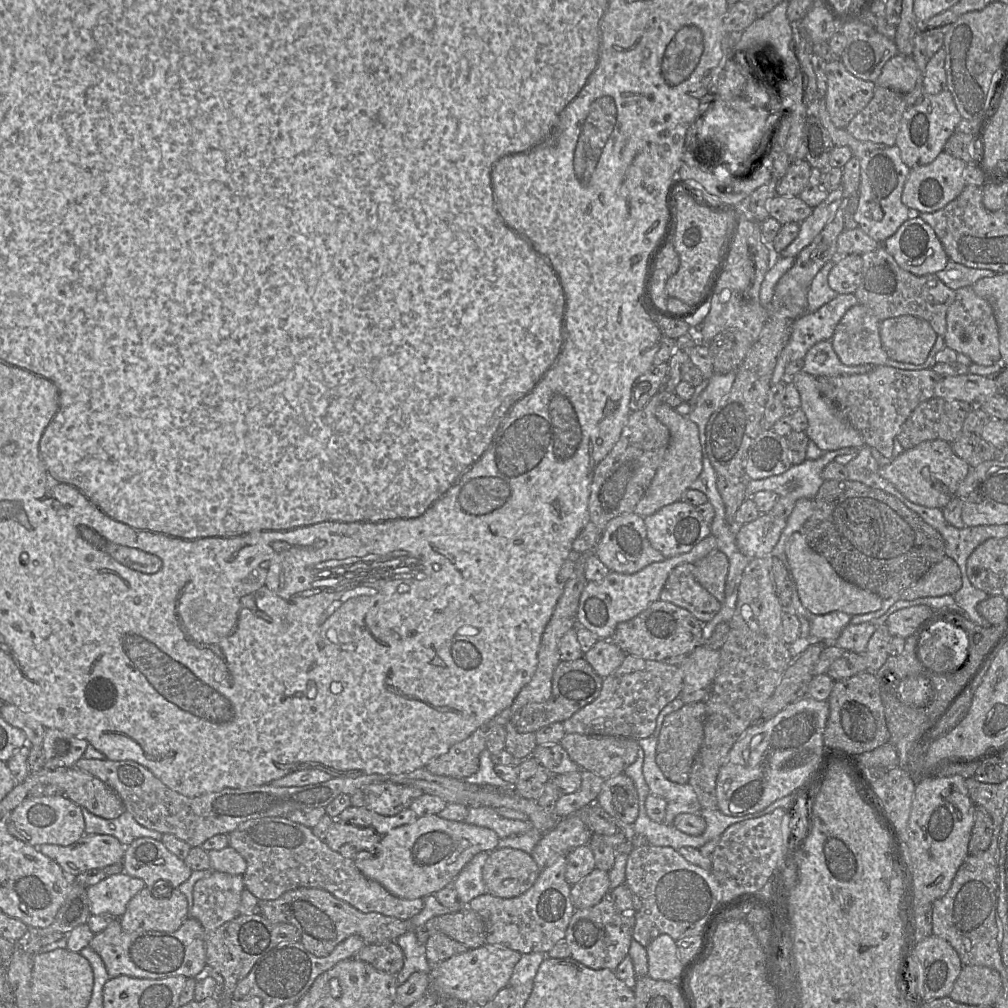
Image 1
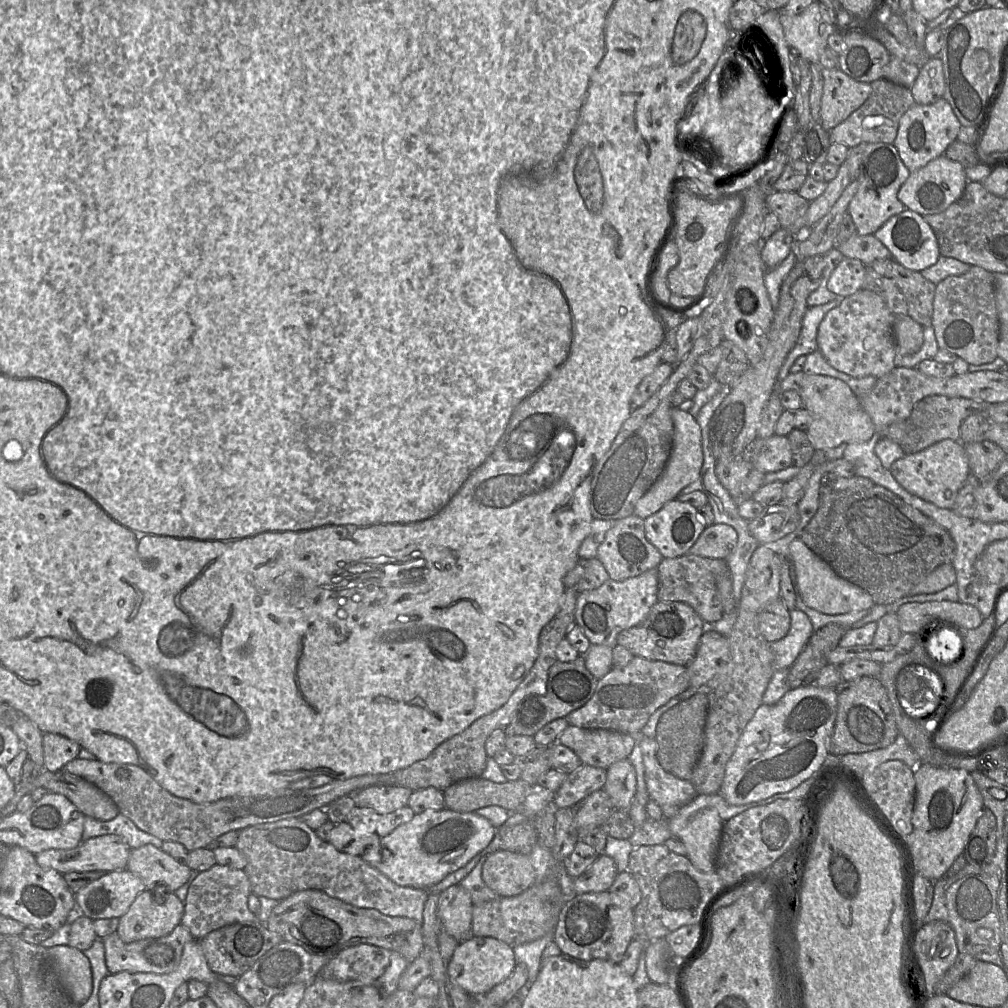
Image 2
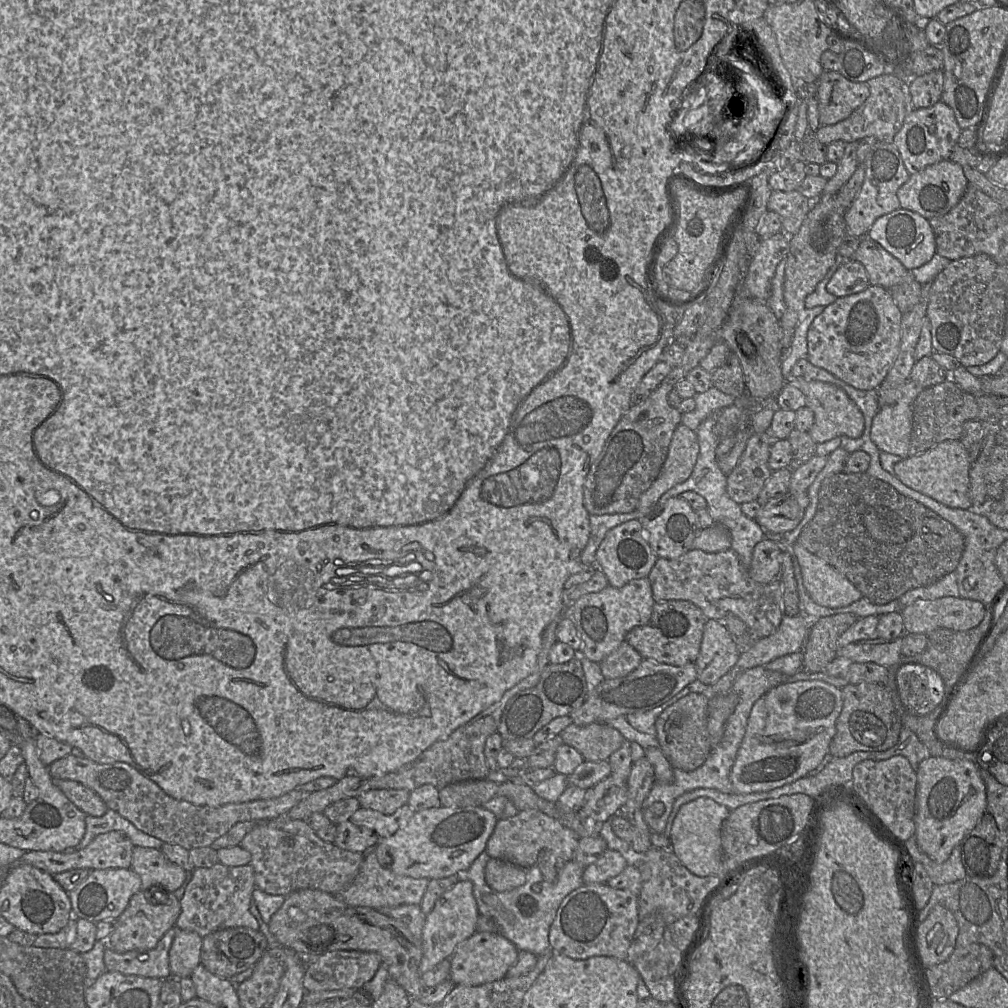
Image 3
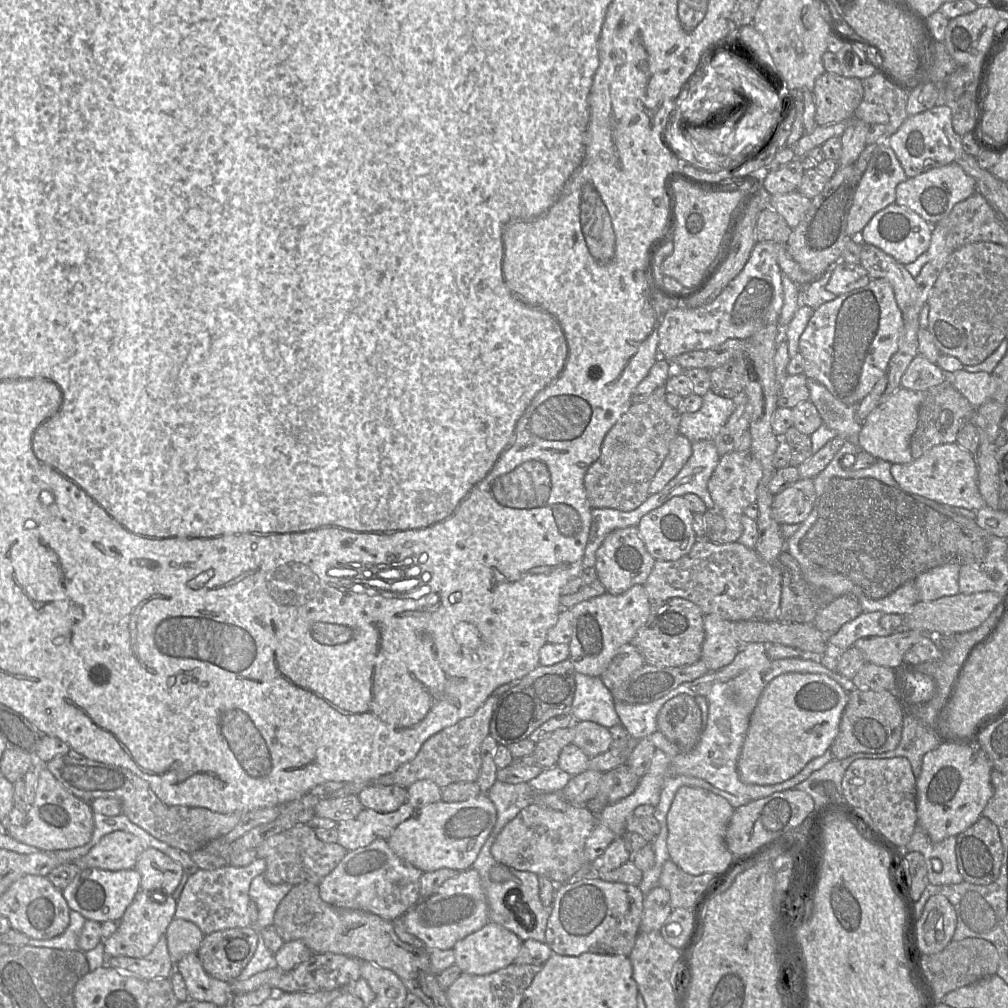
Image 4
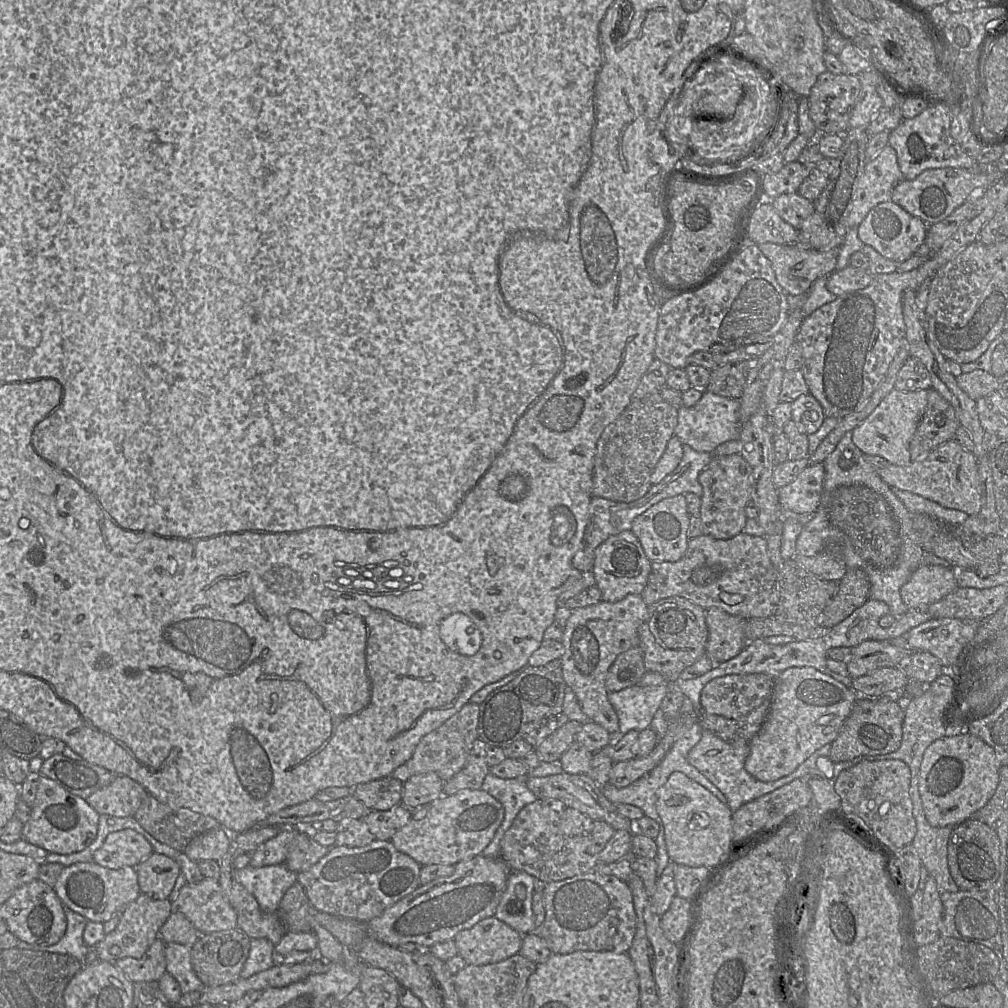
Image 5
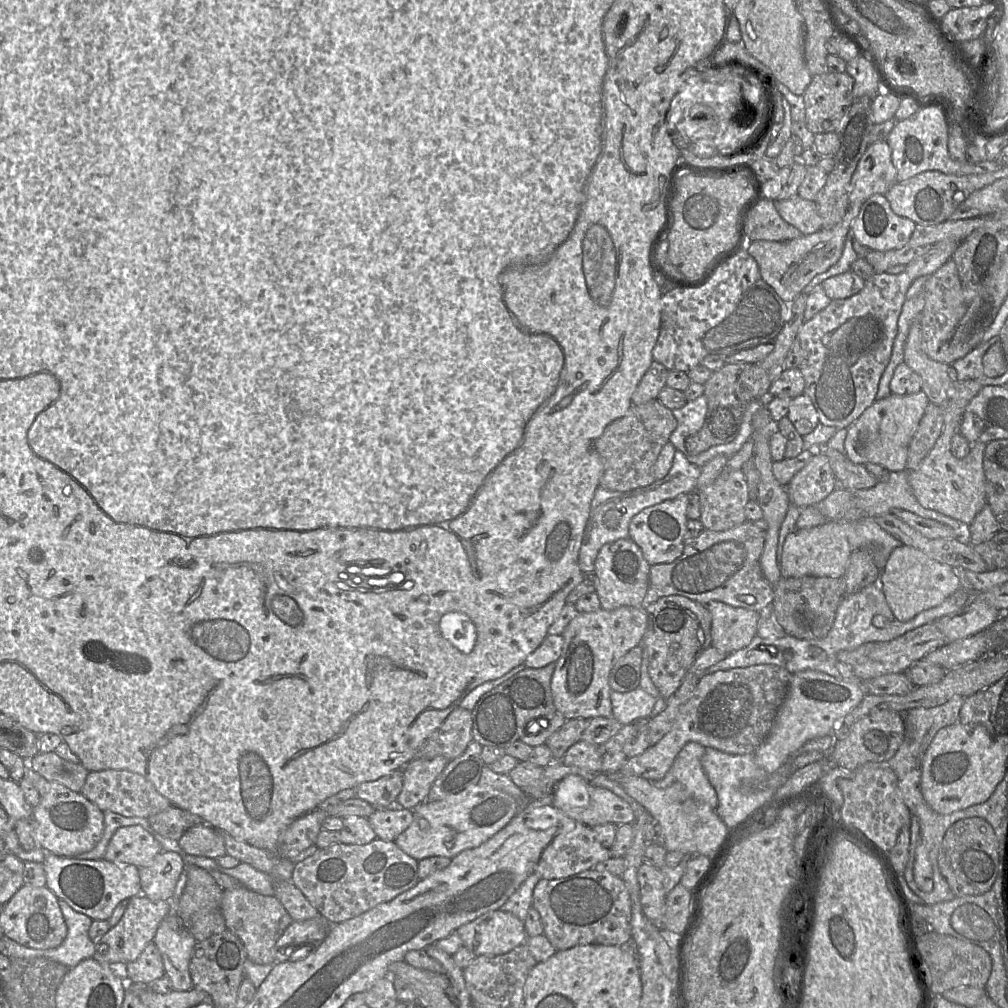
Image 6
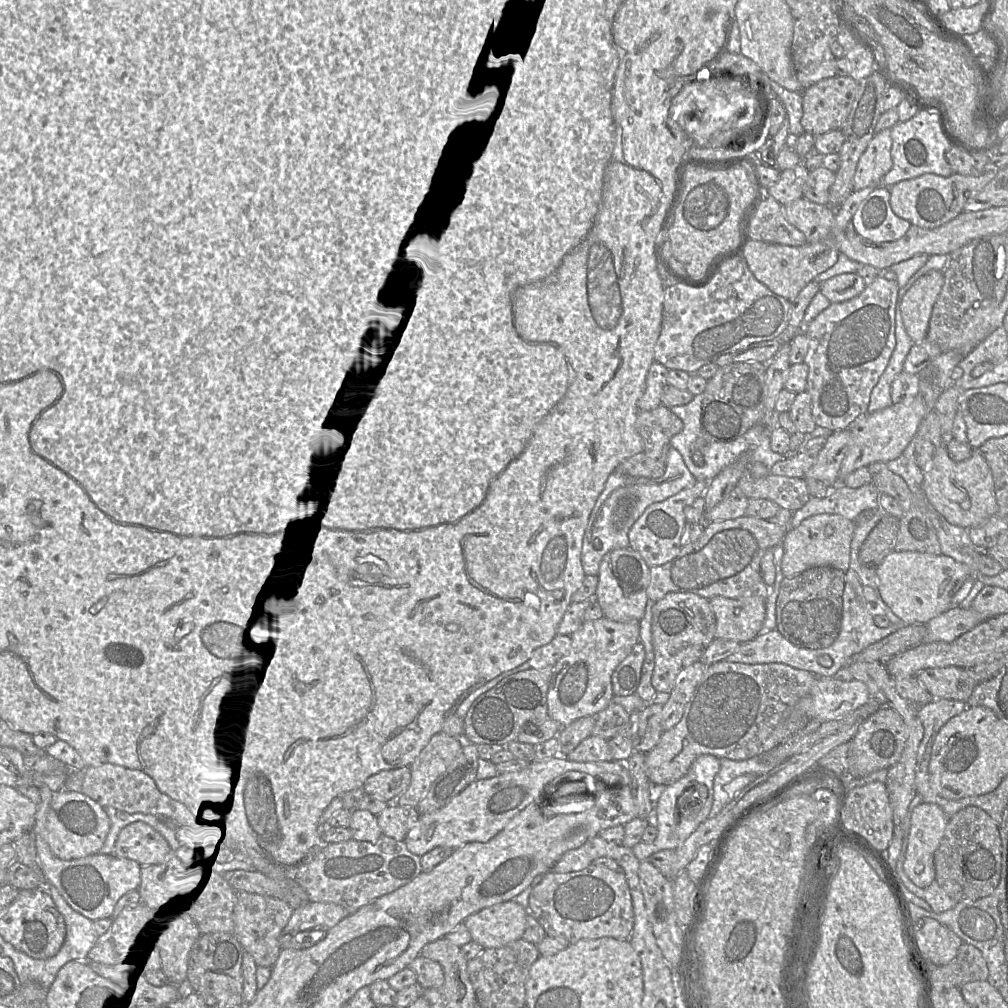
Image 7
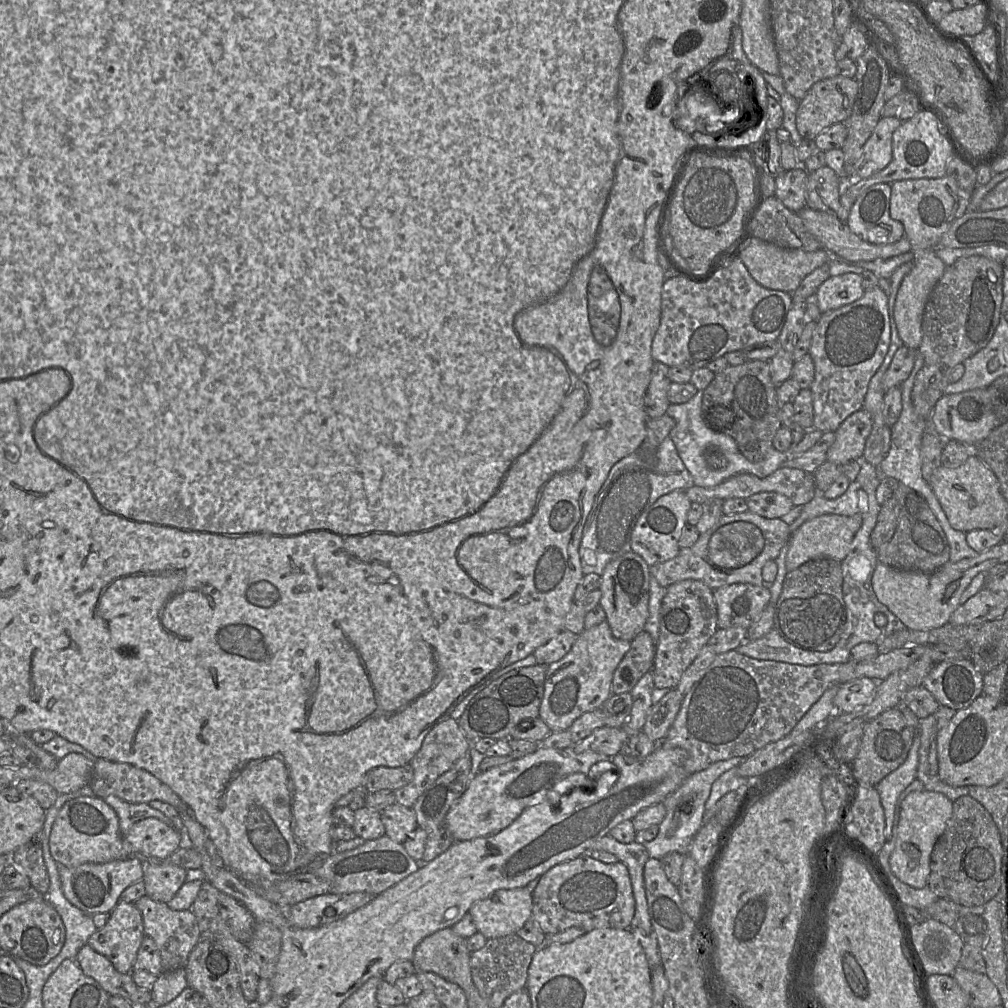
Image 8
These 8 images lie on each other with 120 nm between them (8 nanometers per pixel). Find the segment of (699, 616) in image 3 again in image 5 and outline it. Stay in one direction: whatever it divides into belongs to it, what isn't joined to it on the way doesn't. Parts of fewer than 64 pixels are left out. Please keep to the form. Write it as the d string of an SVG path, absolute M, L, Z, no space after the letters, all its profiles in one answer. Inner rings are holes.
M668 597L647 607L646 620L640 628L639 648L646 671L662 674L668 684L679 679L682 671L706 654L708 628L706 610L683 597Z

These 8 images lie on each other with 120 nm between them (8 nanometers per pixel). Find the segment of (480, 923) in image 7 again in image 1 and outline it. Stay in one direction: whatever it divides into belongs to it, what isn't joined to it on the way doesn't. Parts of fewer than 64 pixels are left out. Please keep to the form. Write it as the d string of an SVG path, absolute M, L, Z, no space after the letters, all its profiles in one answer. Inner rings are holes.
M485 944L479 948L451 956L430 971L430 989L442 999L457 999L480 1006L489 1002L502 988L509 985L514 967L522 954L504 946Z

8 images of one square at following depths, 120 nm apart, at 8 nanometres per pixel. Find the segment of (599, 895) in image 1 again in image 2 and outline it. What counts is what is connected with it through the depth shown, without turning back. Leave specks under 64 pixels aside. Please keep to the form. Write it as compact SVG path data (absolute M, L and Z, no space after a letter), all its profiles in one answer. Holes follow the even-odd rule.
M606 854L599 855L588 869L573 880L574 893L607 891L618 873L617 865L611 857Z

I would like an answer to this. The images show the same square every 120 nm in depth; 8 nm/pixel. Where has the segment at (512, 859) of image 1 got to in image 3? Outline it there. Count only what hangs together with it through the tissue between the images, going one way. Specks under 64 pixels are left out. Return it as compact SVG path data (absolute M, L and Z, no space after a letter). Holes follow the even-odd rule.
M490 858L484 869L484 878L490 888L505 892L522 886L527 869L508 861Z

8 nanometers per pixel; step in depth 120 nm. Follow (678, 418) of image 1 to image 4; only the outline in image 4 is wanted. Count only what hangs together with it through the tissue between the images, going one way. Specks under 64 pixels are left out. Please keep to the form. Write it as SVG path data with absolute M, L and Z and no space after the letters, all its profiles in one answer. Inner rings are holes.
M678 433L670 443L669 452L650 483L649 495L660 492L683 468L692 454L692 443Z

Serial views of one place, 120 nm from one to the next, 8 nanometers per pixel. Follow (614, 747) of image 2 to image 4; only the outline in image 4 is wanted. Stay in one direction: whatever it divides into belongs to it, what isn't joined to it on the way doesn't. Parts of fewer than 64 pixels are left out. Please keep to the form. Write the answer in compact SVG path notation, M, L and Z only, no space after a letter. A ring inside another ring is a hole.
M575 721L573 744L590 758L605 753L611 748L612 737L609 728L592 721Z

